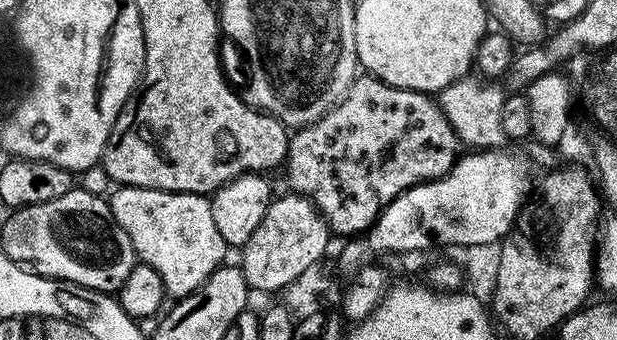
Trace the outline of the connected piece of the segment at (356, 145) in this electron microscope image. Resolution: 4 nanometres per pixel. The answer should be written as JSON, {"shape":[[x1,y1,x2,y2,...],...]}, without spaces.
{"shape":[[359,76,349,88,349,92,342,98,328,114,321,116,313,124,296,129,290,135,287,143,287,156,285,167,287,166,287,182,292,191,297,194,303,194,312,204,323,214,328,227,336,235,358,236,371,227,377,220,377,216,387,205,397,196,401,196,403,190,413,188,422,182,432,182,434,178,444,178,446,174,455,167,456,162,461,157,461,141,446,118,445,112,439,106,438,101,430,94,423,94,420,90,406,90,385,84,381,79,374,76]]}

